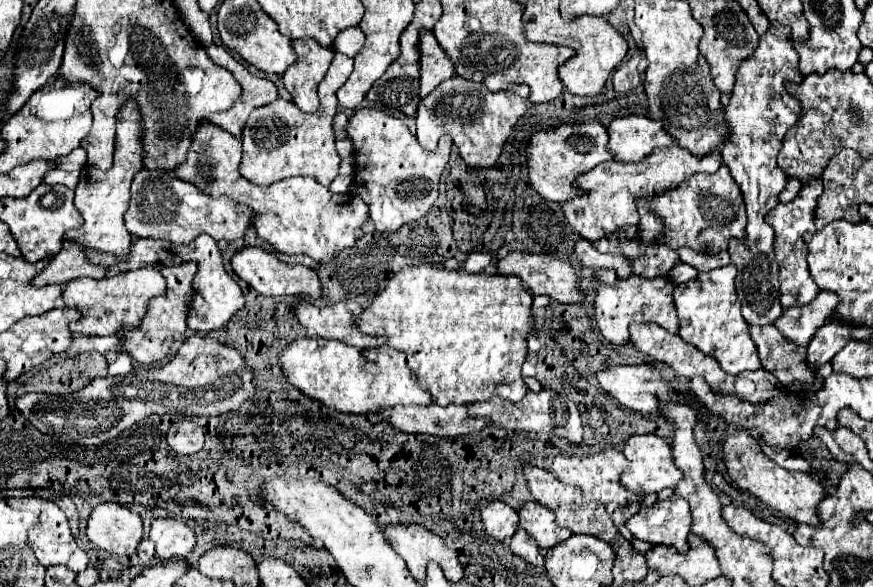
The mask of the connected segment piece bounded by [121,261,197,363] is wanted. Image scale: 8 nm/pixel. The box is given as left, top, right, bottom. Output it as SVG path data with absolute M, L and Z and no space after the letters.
M187 261L173 267L161 267L165 281L167 281L167 293L163 297L151 299L151 307L141 323L141 327L135 327L131 331L123 331L123 343L121 347L137 361L137 363L155 363L173 353L183 343L183 333L187 331L187 315L189 315L189 301L195 295L193 289L193 277L197 273L197 263Z

